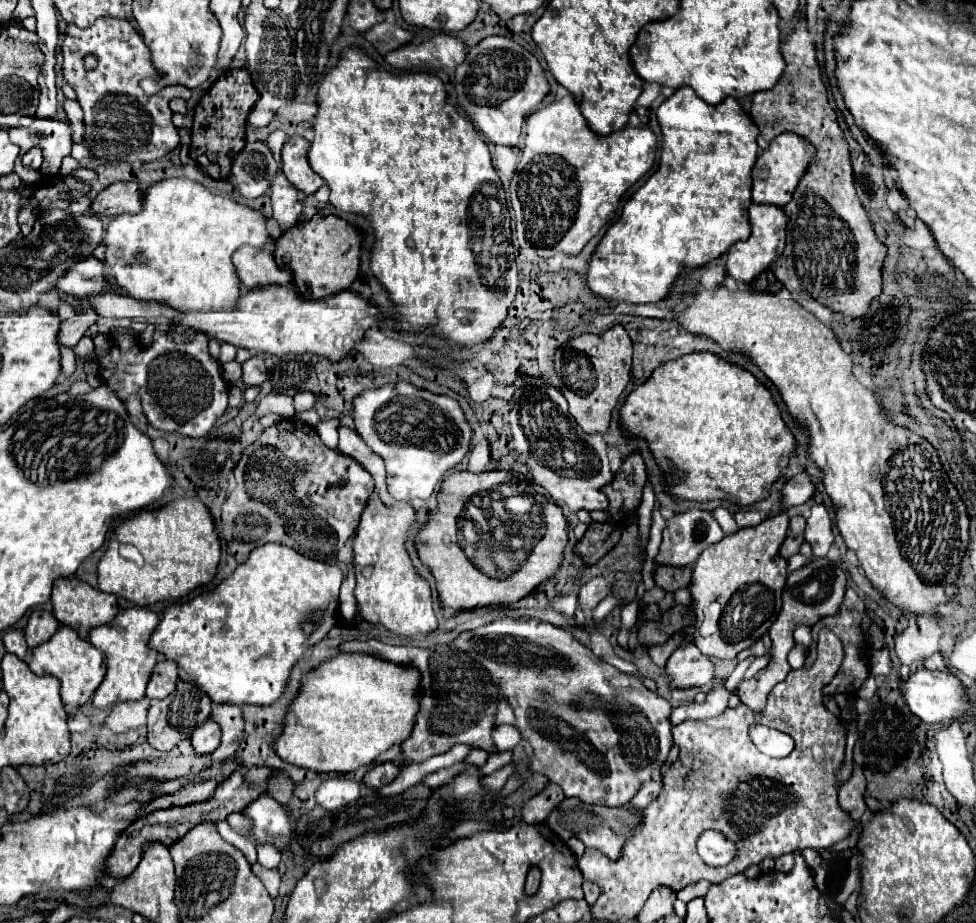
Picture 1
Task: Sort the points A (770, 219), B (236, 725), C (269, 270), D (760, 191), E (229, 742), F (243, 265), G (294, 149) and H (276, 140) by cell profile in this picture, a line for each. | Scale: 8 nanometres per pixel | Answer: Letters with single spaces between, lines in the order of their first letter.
A
B E
C F
D
G
H

